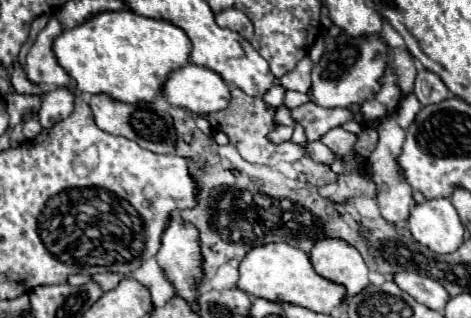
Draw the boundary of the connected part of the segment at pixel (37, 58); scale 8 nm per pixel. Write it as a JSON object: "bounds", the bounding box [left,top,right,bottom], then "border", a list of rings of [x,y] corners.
{"bounds":[26,17,72,89],"border":[[[50,17],[48,25],[38,33],[32,49],[26,55],[26,77],[28,81],[44,87],[64,87],[70,89],[72,79],[60,69],[52,53],[52,39],[62,31],[56,17]]]}

